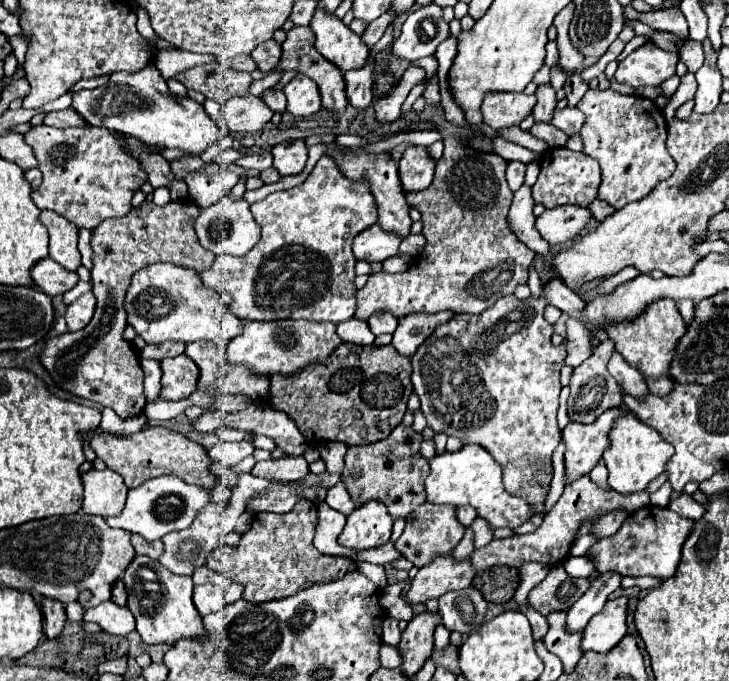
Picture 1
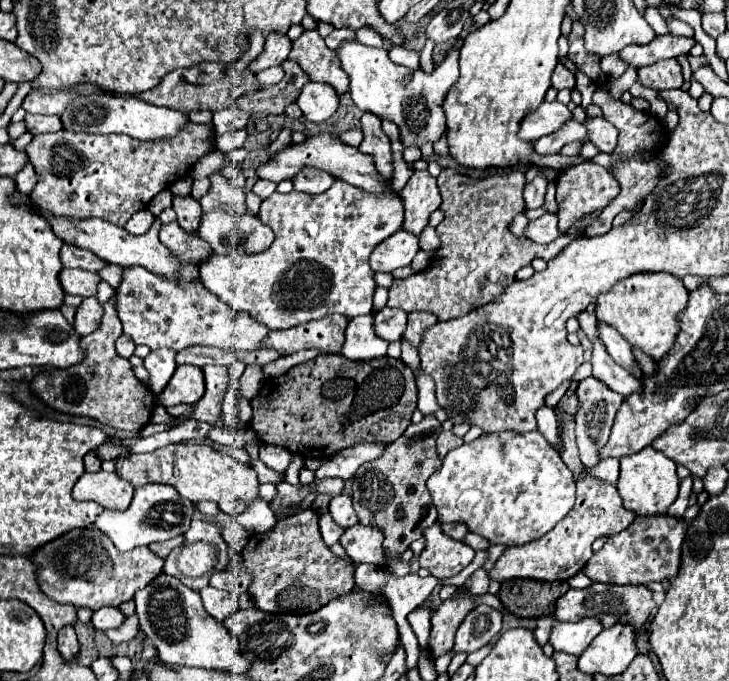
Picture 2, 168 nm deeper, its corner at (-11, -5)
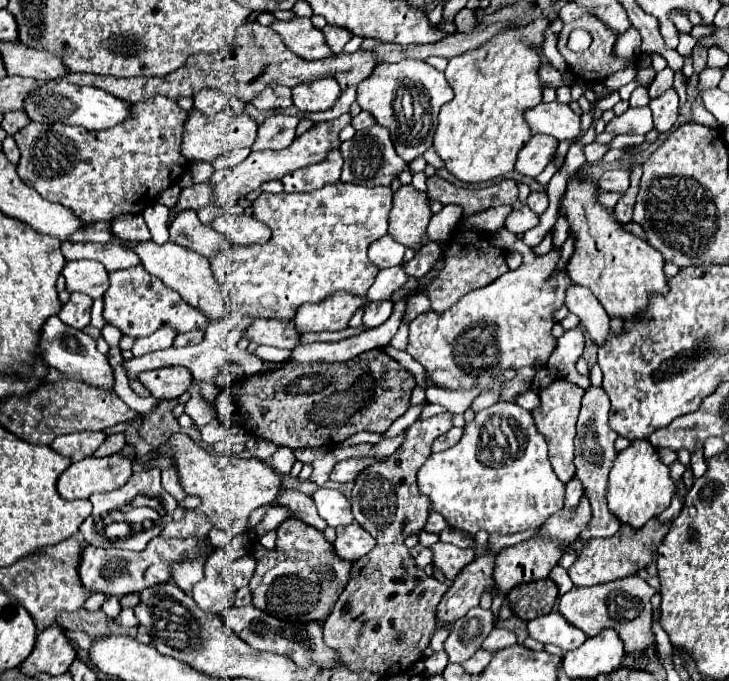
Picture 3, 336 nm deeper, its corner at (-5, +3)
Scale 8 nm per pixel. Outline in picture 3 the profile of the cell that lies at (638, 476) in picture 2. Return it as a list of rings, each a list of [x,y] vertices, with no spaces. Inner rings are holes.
[[[633,440],[629,448],[617,454],[617,460],[609,474],[607,504],[609,510],[623,522],[633,528],[641,528],[649,518],[659,516],[671,502],[675,484],[669,478],[669,466],[665,466],[657,450],[647,440]]]

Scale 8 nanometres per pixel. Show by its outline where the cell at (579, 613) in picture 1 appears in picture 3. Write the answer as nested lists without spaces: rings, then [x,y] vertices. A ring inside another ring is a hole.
[[[549,612],[547,616],[539,616],[535,620],[529,620],[527,624],[529,636],[543,642],[543,644],[555,644],[561,650],[569,652],[579,648],[587,636],[573,624],[569,624],[559,612]]]

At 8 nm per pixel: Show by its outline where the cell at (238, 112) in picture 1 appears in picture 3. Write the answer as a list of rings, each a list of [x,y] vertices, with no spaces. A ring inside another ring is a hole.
[[[213,88],[211,90],[201,90],[199,94],[195,94],[193,102],[195,102],[195,108],[199,112],[203,112],[205,116],[213,116],[213,112],[221,112],[221,108],[227,106],[227,98]]]

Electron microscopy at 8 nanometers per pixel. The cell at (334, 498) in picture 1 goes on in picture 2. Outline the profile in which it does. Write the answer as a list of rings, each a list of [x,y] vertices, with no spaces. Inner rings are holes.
[[[339,494],[329,502],[329,514],[341,528],[351,528],[357,524],[357,514],[351,506],[351,498],[345,494]]]

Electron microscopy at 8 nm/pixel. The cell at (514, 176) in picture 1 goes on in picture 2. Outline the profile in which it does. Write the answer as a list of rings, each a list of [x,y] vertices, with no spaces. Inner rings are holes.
[[[537,174],[533,182],[525,186],[525,202],[527,208],[541,208],[545,202],[545,192],[547,192],[547,178],[543,174]]]

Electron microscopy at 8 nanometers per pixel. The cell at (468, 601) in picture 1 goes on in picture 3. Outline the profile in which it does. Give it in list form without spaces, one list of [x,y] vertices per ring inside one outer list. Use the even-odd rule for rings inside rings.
[[[481,606],[471,608],[463,618],[459,618],[451,626],[451,634],[445,642],[449,662],[461,664],[463,660],[471,658],[481,648],[481,642],[487,638],[491,628],[493,628],[493,612],[483,610]]]

